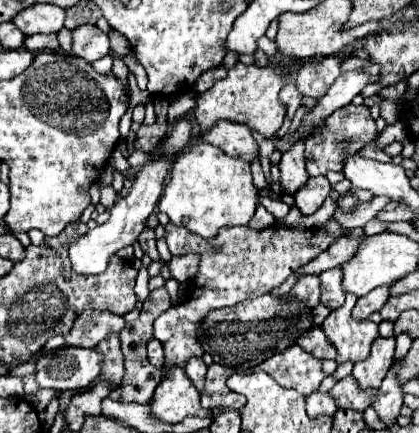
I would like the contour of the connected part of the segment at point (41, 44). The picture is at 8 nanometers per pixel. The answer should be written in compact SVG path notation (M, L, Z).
M30 35L24 39L24 47L28 47L28 51L32 53L40 53L40 51L58 51L58 39L56 35Z

